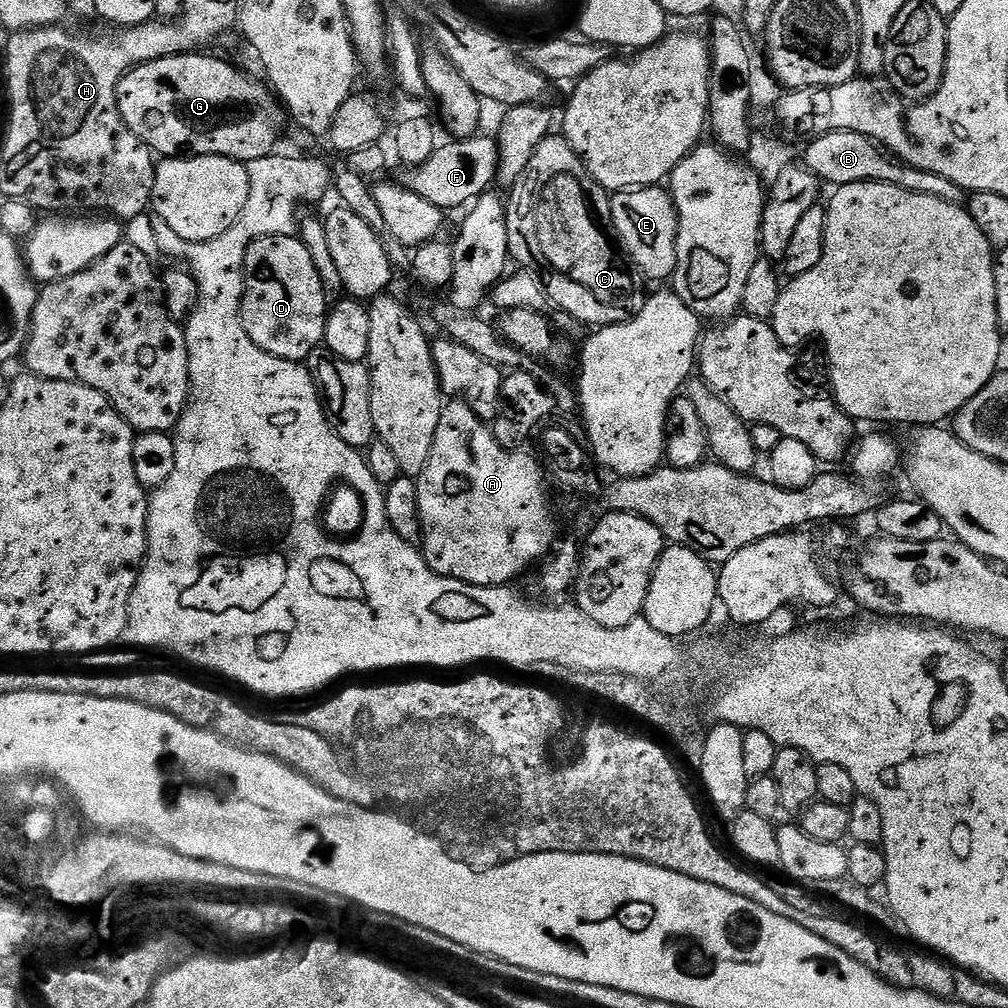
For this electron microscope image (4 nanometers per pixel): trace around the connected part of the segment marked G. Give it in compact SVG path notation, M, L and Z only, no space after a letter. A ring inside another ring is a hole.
M208 54L163 56L138 64L120 79L116 87L116 105L122 122L160 158L189 156L225 156L247 162L271 156L277 151L280 131L286 124L286 109L267 83L259 84L232 64Z

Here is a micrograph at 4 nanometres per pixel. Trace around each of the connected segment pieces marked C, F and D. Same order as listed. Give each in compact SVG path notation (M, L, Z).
M550 134L534 150L534 158L526 162L526 170L518 178L506 198L504 221L508 227L508 251L521 269L536 272L544 284L548 299L559 311L570 314L581 325L607 326L625 324L642 310L646 299L645 277L636 270L620 247L612 214L602 214L592 202L586 186L574 174L582 174L580 155L569 146L563 135Z
M495 135L465 136L451 141L453 144L441 143L432 157L416 167L409 167L402 177L404 187L426 202L434 202L442 210L471 205L477 196L484 195L493 187L496 180L496 167L500 164L498 140Z
M263 236L252 241L244 259L244 297L240 299L240 316L254 346L283 360L307 361L309 354L324 343L329 307L330 302L322 290L322 278L318 278L318 270L314 270L314 258L310 258L310 250L306 250L301 240L296 236Z

